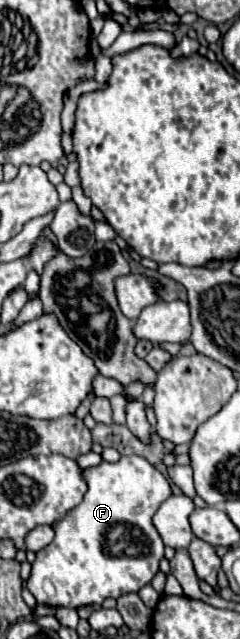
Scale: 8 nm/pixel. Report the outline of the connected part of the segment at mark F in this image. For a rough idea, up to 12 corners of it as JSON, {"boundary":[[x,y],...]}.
{"boundary":[[144,457],[84,469],[26,587],[78,609],[158,573],[172,495]]}

